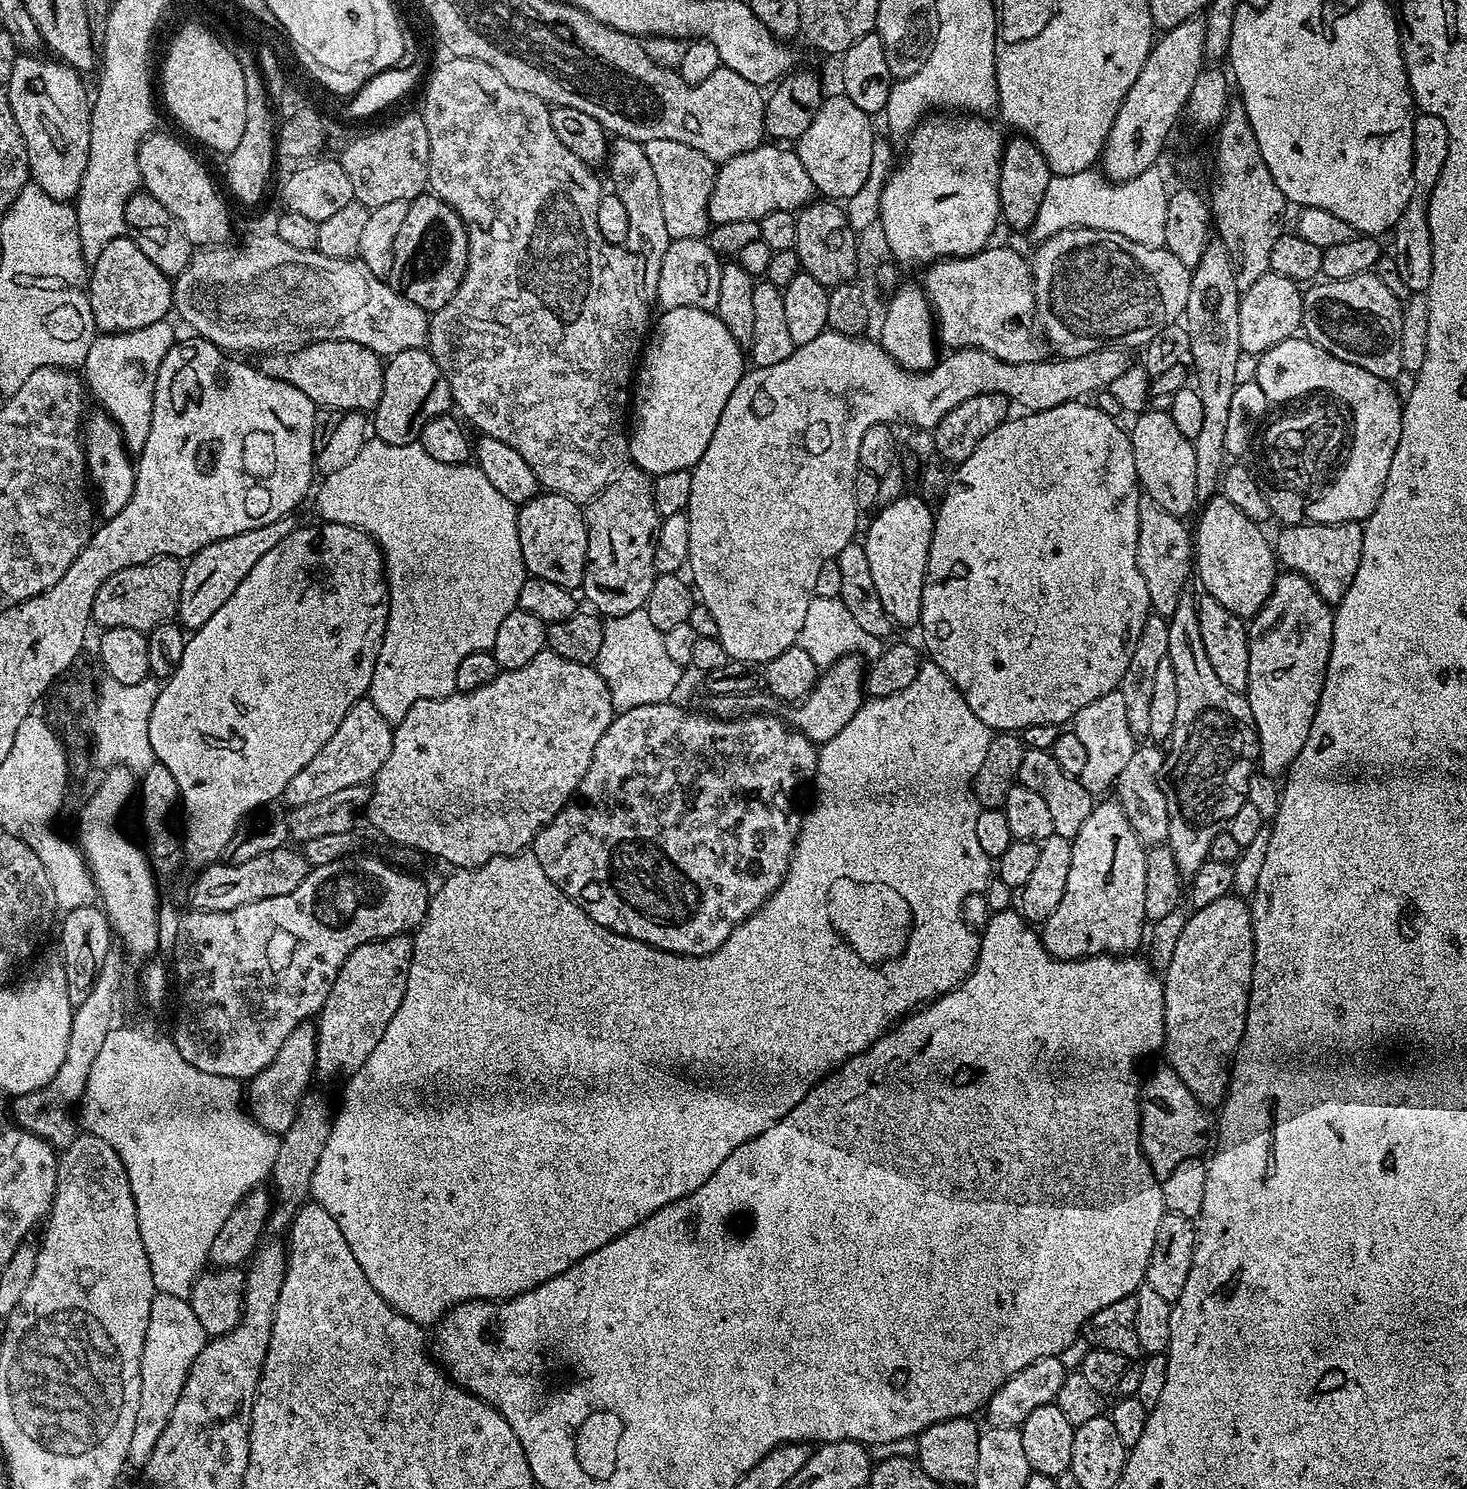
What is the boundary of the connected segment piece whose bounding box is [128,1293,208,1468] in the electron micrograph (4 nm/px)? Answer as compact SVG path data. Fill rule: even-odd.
M160 1293L151 1300L150 1320L147 1323L142 1359L139 1363L137 1417L128 1454L128 1461L132 1466L141 1467L148 1460L159 1434L162 1434L166 1422L169 1421L174 1402L181 1393L182 1386L185 1385L186 1374L189 1373L190 1366L204 1349L207 1341L205 1328L195 1317L194 1310L187 1300Z

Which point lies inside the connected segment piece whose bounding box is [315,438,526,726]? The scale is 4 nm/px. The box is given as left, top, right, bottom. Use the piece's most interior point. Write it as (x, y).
(454, 569)

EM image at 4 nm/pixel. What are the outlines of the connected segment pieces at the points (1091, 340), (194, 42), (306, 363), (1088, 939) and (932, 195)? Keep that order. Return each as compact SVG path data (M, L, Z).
M1093 228L1062 230L1050 238L1039 241L1035 247L1036 253L1030 256L1032 285L1034 286L1034 294L1036 295L1035 323L1038 325L1043 339L1046 341L1047 347L1051 351L1053 348L1056 351L1053 353L1057 357L1081 356L1082 354L1090 354L1099 348L1110 348L1113 346L1119 346L1125 350L1133 350L1132 348L1136 347L1136 349L1139 349L1141 346L1148 344L1150 338L1154 338L1154 334L1158 334L1158 330L1162 330L1168 324L1177 323L1183 317L1186 297L1190 295L1192 269L1182 266L1182 262L1178 262L1178 258L1174 258L1174 254L1170 254L1168 248L1142 246L1142 242L1134 242L1130 238L1122 238L1122 234L1114 234L1106 230L1094 230Z
M200 22L177 30L164 56L164 104L194 139L227 154L238 146L242 130L246 130L246 78L235 51L216 36Z
M315 340L295 350L281 350L269 352L263 357L262 371L267 376L278 378L306 394L317 406L322 408L335 408L337 412L371 413L378 406L382 398L382 382L384 381L385 361L370 351L366 346L349 340Z
M1112 798L1102 801L1101 804L1099 801L1093 807L1090 818L1086 818L1086 822L1082 822L1082 830L1078 830L1078 834L1072 837L1071 842L1070 874L1066 877L1066 891L1062 893L1062 902L1058 902L1058 910L1054 910L1054 914L1050 914L1048 921L1042 925L1042 939L1046 950L1051 956L1056 956L1060 960L1081 960L1087 956L1135 953L1137 951L1136 947L1139 944L1141 947L1146 936L1146 858L1148 854L1145 845L1140 843L1138 834L1134 834L1134 830L1130 826L1120 803Z
M936 114L931 118L925 118L912 129L907 137L908 149L904 152L904 161L899 161L898 166L893 167L885 182L881 194L880 215L878 228L884 231L884 240L888 243L888 248L892 251L892 256L900 264L920 264L927 266L935 264L937 260L951 258L953 256L972 256L975 252L981 252L989 247L992 231L996 228L996 223L1001 223L1000 199L998 198L998 182L1000 181L1000 159L1004 156L1005 141L1000 140L1000 132L992 124L987 124L984 118L964 118L968 120L946 120L945 115Z

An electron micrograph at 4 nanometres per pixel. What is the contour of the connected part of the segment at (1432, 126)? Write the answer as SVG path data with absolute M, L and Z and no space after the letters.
M1420 112L1414 122L1414 186L1412 197L1402 210L1402 218L1398 218L1396 227L1391 229L1392 248L1390 254L1394 262L1398 262L1400 277L1406 281L1409 293L1427 293L1430 286L1430 274L1434 270L1434 246L1430 242L1430 226L1428 225L1428 196L1438 182L1438 174L1442 174L1442 166L1446 166L1446 154L1450 150L1450 134L1446 134L1446 122L1429 112Z

